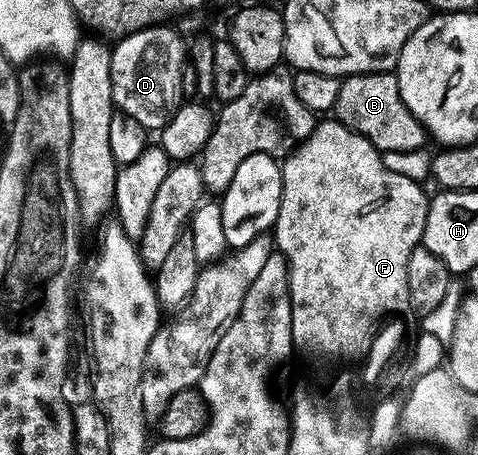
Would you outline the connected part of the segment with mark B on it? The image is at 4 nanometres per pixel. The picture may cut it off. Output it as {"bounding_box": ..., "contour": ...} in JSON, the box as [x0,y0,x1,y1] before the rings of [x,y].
{"bounding_box":[332,73,428,153],"contour":[[[352,73],[341,78],[340,95],[332,113],[343,125],[348,126],[373,143],[382,153],[411,152],[422,149],[428,141],[426,128],[408,111],[400,95],[397,76],[389,73]]]}

